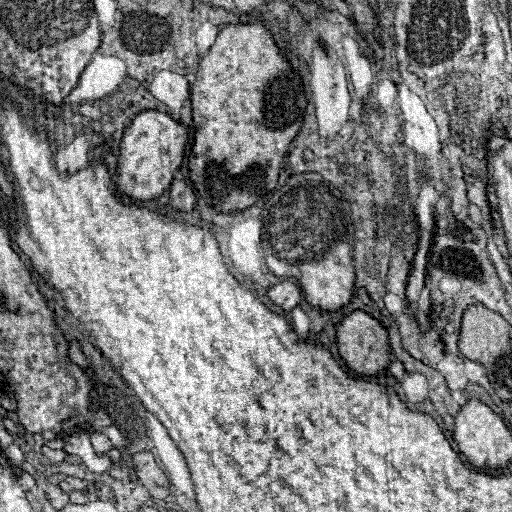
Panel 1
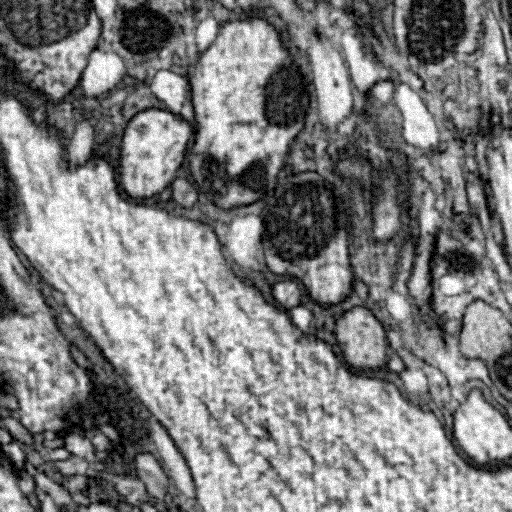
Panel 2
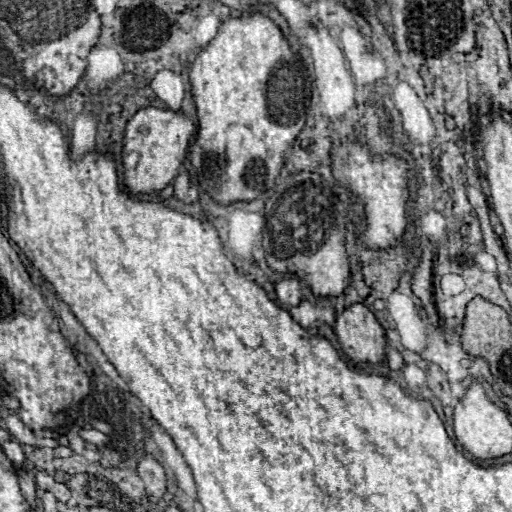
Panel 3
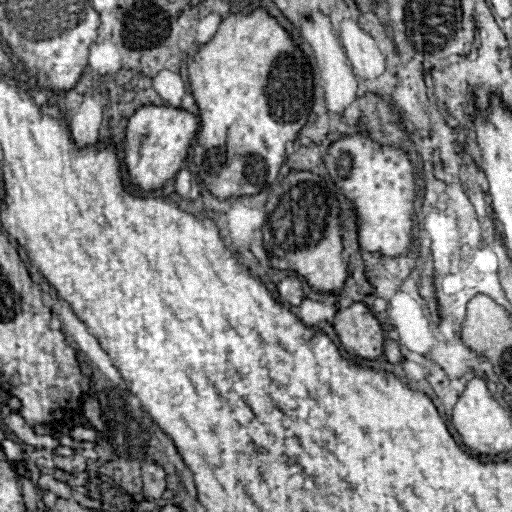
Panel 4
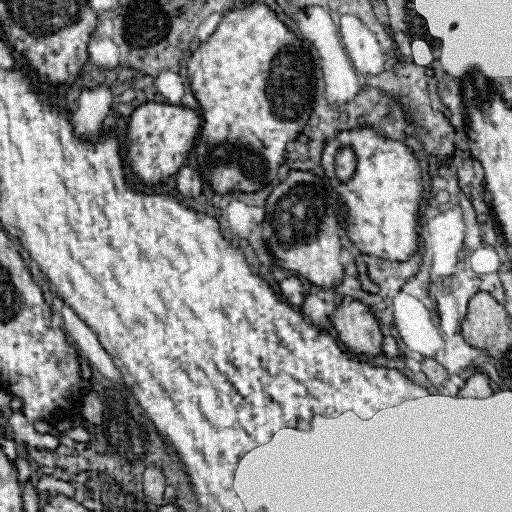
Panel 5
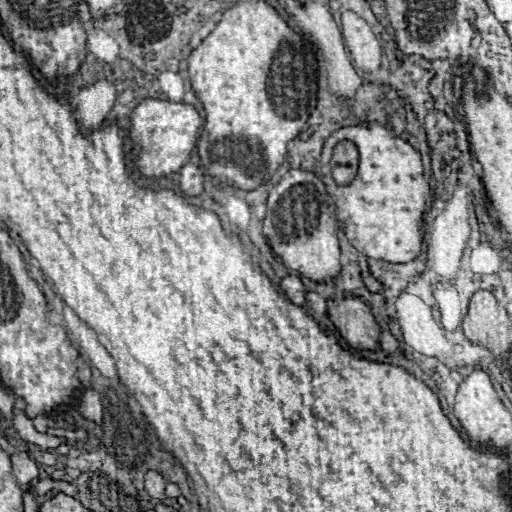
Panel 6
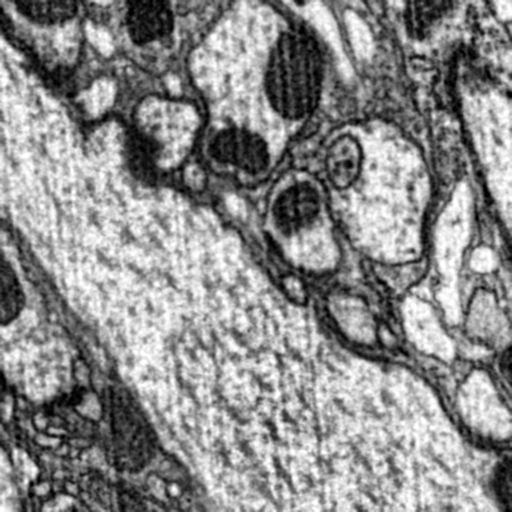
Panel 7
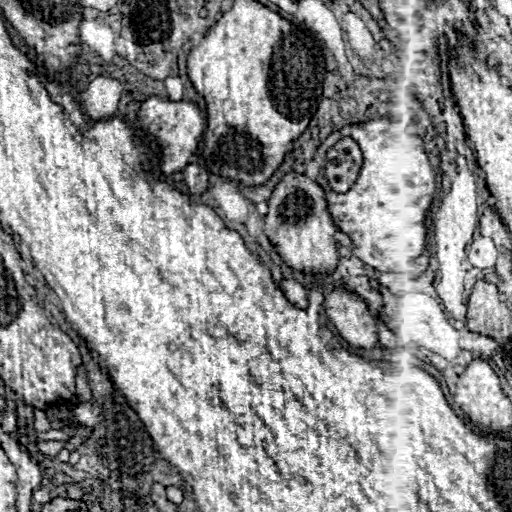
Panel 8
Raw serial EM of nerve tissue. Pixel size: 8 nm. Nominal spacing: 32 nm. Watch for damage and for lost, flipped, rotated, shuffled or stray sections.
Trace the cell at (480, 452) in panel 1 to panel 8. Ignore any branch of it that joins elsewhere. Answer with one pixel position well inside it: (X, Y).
(480, 393)

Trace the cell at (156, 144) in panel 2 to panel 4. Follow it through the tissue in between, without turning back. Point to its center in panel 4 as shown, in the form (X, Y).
(158, 137)

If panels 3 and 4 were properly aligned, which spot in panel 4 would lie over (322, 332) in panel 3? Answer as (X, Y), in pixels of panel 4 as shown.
(322, 332)

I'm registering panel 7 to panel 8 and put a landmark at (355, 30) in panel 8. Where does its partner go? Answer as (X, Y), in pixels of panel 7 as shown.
(355, 24)

